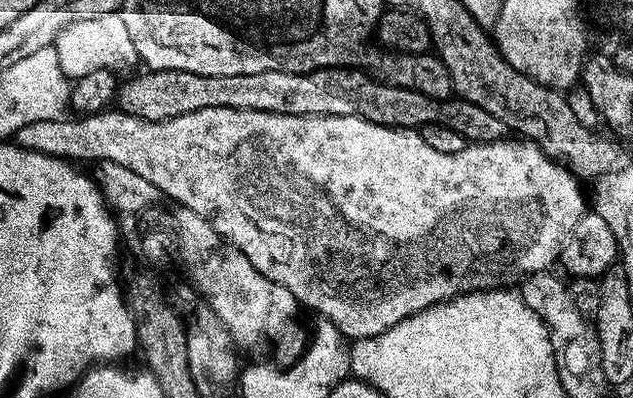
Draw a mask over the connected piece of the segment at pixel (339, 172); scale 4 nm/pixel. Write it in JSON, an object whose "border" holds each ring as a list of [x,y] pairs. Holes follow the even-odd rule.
{"border":[[[209,107],[208,109],[200,109],[196,113],[184,113],[180,117],[172,117],[164,121],[148,121],[141,119],[135,115],[129,115],[117,109],[107,109],[98,111],[94,114],[87,114],[85,117],[63,117],[60,119],[49,119],[48,121],[36,121],[24,125],[18,130],[16,142],[20,147],[27,147],[29,151],[39,151],[45,155],[55,155],[58,159],[69,159],[74,161],[78,155],[106,155],[103,164],[113,165],[116,167],[123,167],[126,171],[131,171],[138,175],[144,182],[150,182],[165,193],[169,198],[175,202],[186,206],[192,210],[193,213],[199,214],[204,221],[210,223],[212,229],[216,234],[222,236],[223,239],[229,241],[233,247],[239,247],[244,253],[244,257],[248,257],[248,261],[252,261],[252,265],[260,272],[264,273],[264,277],[268,277],[272,281],[276,281],[280,285],[284,285],[289,289],[294,296],[298,298],[299,304],[303,308],[311,307],[314,311],[319,311],[321,318],[327,323],[334,323],[338,326],[339,331],[347,340],[357,341],[360,339],[367,339],[373,335],[384,333],[388,329],[392,329],[392,325],[396,325],[400,321],[404,321],[408,317],[412,317],[416,313],[420,313],[424,309],[428,309],[433,303],[443,303],[446,299],[455,299],[457,295],[464,295],[467,291],[492,291],[495,289],[506,289],[511,285],[517,284],[519,281],[526,278],[528,275],[535,275],[538,271],[544,271],[553,268],[559,262],[560,254],[558,250],[564,247],[564,239],[562,243],[562,226],[565,223],[577,224],[583,218],[582,210],[587,210],[588,199],[582,196],[582,191],[578,188],[580,179],[573,171],[566,165],[563,165],[559,160],[549,156],[537,143],[529,142],[521,137],[510,137],[505,141],[495,141],[492,143],[476,143],[467,145],[460,153],[436,153],[436,149],[432,149],[432,145],[428,145],[428,141],[424,141],[421,130],[411,129],[409,127],[385,127],[379,123],[373,123],[367,119],[360,117],[336,117],[335,115],[281,115],[280,113],[268,113],[267,111],[245,111],[244,109],[228,109],[227,107]],[[340,155],[340,161],[336,161],[334,157]]]}

